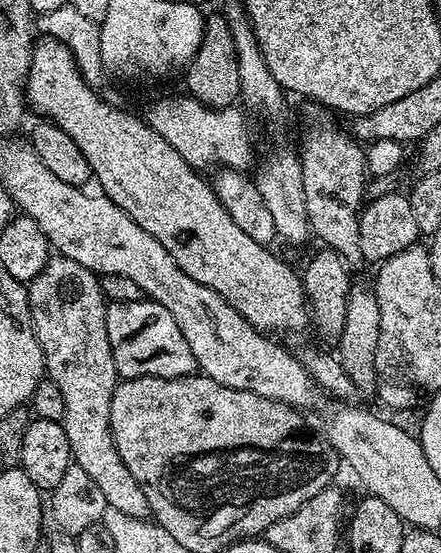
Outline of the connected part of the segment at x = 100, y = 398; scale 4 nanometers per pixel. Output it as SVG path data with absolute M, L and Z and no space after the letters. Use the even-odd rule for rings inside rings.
M52 256L44 264L42 271L29 282L26 295L30 301L34 331L46 357L46 374L49 381L54 382L56 388L60 388L60 393L64 395L64 421L61 423L68 436L68 448L73 465L84 468L84 472L92 476L92 481L100 488L109 509L124 512L124 516L149 519L151 513L148 496L140 492L140 484L132 480L132 472L128 472L124 460L120 460L120 452L116 452L116 444L110 431L112 396L120 379L116 364L112 360L112 348L108 344L106 327L108 301L102 293L99 275L93 270L84 268L84 264L76 264L76 260Z

